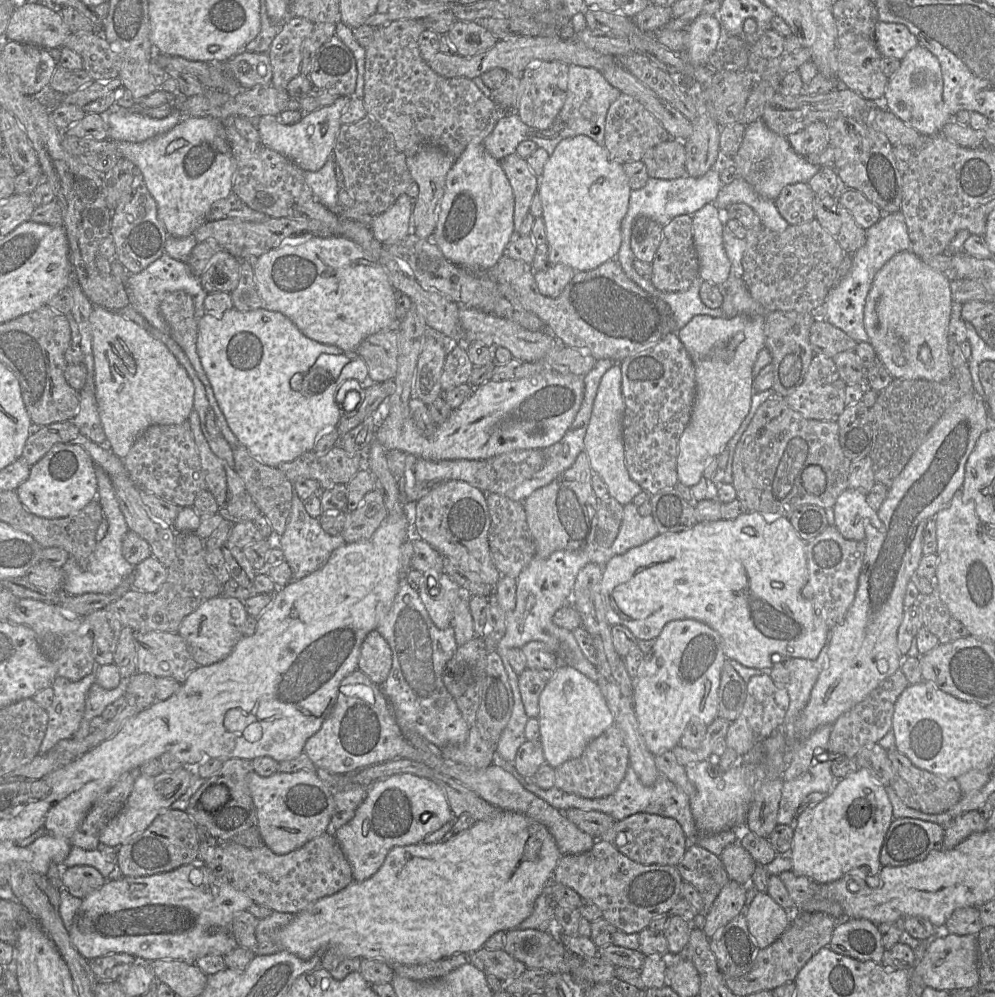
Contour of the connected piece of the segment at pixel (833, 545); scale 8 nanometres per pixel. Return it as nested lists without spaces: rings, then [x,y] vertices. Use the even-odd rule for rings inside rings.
[[[828,525],[821,534],[806,542],[805,552],[808,578],[802,595],[813,603],[816,615],[832,630],[844,620],[854,601],[866,552],[865,540],[848,540],[835,526]]]

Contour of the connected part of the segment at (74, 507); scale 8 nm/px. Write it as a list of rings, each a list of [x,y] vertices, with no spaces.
[[[58,443],[31,466],[30,475],[16,490],[23,506],[32,514],[47,519],[72,515],[97,498],[95,463],[89,453],[76,443]]]

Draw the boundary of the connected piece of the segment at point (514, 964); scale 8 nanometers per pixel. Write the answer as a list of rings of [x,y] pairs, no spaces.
[[[485,947],[470,954],[470,964],[486,975],[493,975],[501,981],[514,979],[528,969],[504,949],[488,950]]]

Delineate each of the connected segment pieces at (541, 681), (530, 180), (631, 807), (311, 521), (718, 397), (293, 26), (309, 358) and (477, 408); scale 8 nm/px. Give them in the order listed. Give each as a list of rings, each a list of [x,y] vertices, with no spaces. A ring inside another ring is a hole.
[[[526,668],[518,675],[519,690],[529,718],[539,714],[539,697],[554,670]]]
[[[517,153],[507,155],[500,160],[500,164],[514,194],[514,235],[516,238],[523,220],[530,212],[533,196],[538,190],[539,178],[532,172],[527,161]]]
[[[629,766],[625,777],[616,791],[607,797],[597,799],[588,799],[575,794],[566,793],[554,786],[550,789],[542,789],[536,784],[528,785],[523,782],[523,785],[528,791],[544,800],[551,807],[560,811],[565,811],[569,808],[579,808],[585,811],[600,811],[610,815],[616,821],[623,820],[636,813],[649,813],[673,818],[681,825],[688,844],[699,845],[717,856],[721,855],[725,847],[738,842],[737,831],[739,830],[723,831],[716,834],[703,834],[699,832],[691,812],[690,798],[664,774],[660,774],[652,786],[645,786],[640,782],[634,770]]]
[[[294,490],[292,508],[285,531],[281,536],[274,537],[274,543],[282,550],[284,561],[291,568],[292,580],[299,580],[319,569],[335,549],[346,544],[341,534],[331,536],[322,529],[319,518],[313,518],[307,513],[303,500]]]
[[[707,315],[694,316],[687,325],[677,332],[679,340],[687,350],[695,369],[696,393],[688,425],[678,442],[678,482],[692,487],[696,485],[709,462],[716,458],[728,441],[734,436],[749,413],[754,394],[752,369],[759,352],[765,348],[765,315],[738,315],[732,318],[714,318]]]
[[[292,17],[275,36],[268,53],[275,88],[285,90],[290,80],[300,74],[302,43],[314,26],[305,18]]]
[[[233,307],[222,315],[212,315],[208,312],[198,321],[197,353],[201,364],[213,388],[217,403],[227,421],[227,424],[241,445],[263,464],[277,468],[281,463],[291,462],[302,454],[312,451],[319,436],[327,429],[337,427],[342,410],[335,395],[346,380],[354,379],[361,384],[368,381],[368,368],[363,358],[356,351],[344,351],[336,346],[319,343],[306,337],[295,324],[280,312],[263,308],[248,312],[238,312]]]
[[[413,305],[405,318],[397,322],[398,368],[393,379],[396,382],[396,391],[389,397],[389,409],[385,419],[375,430],[375,439],[387,452],[399,450],[430,461],[485,460],[516,450],[542,450],[559,442],[566,431],[570,429],[583,399],[583,377],[560,374],[554,370],[544,370],[526,378],[502,381],[489,380],[475,387],[471,396],[458,408],[452,410],[449,418],[444,423],[437,426],[435,433],[432,436],[426,436],[416,425],[409,408],[414,373],[426,337],[426,328],[428,326],[423,316]]]

